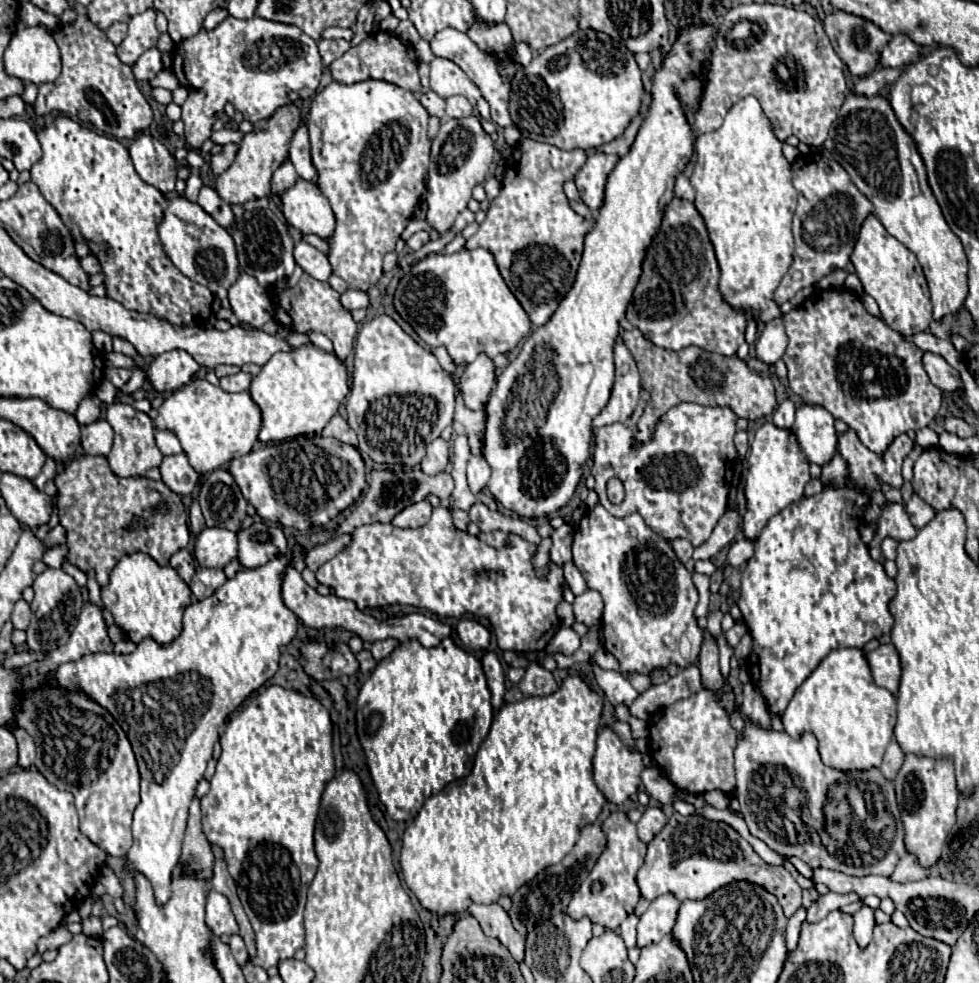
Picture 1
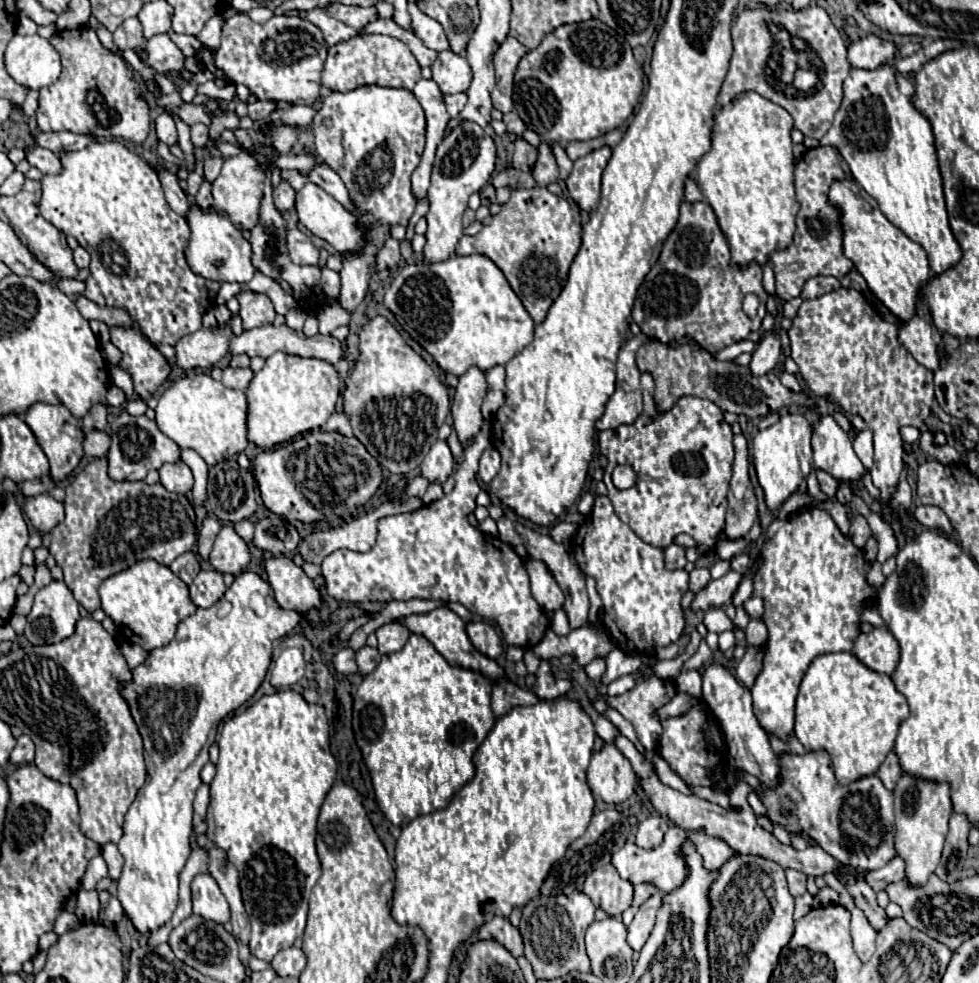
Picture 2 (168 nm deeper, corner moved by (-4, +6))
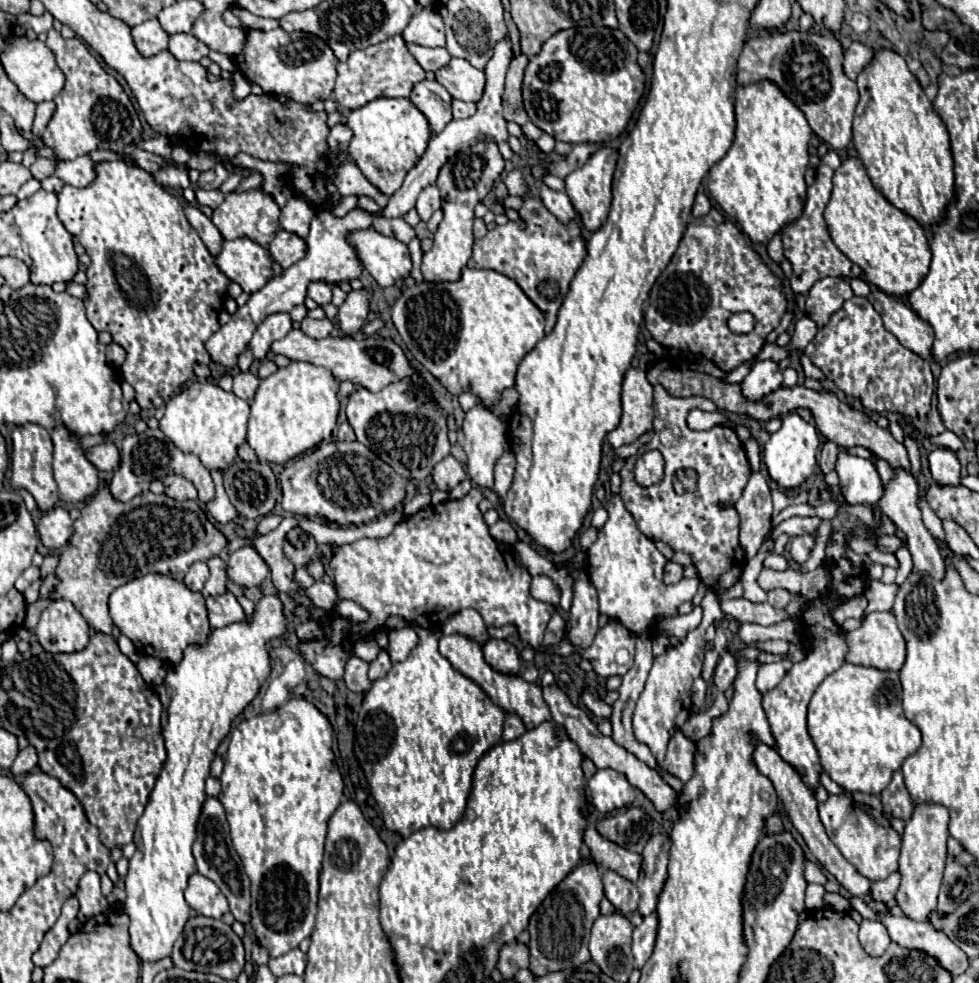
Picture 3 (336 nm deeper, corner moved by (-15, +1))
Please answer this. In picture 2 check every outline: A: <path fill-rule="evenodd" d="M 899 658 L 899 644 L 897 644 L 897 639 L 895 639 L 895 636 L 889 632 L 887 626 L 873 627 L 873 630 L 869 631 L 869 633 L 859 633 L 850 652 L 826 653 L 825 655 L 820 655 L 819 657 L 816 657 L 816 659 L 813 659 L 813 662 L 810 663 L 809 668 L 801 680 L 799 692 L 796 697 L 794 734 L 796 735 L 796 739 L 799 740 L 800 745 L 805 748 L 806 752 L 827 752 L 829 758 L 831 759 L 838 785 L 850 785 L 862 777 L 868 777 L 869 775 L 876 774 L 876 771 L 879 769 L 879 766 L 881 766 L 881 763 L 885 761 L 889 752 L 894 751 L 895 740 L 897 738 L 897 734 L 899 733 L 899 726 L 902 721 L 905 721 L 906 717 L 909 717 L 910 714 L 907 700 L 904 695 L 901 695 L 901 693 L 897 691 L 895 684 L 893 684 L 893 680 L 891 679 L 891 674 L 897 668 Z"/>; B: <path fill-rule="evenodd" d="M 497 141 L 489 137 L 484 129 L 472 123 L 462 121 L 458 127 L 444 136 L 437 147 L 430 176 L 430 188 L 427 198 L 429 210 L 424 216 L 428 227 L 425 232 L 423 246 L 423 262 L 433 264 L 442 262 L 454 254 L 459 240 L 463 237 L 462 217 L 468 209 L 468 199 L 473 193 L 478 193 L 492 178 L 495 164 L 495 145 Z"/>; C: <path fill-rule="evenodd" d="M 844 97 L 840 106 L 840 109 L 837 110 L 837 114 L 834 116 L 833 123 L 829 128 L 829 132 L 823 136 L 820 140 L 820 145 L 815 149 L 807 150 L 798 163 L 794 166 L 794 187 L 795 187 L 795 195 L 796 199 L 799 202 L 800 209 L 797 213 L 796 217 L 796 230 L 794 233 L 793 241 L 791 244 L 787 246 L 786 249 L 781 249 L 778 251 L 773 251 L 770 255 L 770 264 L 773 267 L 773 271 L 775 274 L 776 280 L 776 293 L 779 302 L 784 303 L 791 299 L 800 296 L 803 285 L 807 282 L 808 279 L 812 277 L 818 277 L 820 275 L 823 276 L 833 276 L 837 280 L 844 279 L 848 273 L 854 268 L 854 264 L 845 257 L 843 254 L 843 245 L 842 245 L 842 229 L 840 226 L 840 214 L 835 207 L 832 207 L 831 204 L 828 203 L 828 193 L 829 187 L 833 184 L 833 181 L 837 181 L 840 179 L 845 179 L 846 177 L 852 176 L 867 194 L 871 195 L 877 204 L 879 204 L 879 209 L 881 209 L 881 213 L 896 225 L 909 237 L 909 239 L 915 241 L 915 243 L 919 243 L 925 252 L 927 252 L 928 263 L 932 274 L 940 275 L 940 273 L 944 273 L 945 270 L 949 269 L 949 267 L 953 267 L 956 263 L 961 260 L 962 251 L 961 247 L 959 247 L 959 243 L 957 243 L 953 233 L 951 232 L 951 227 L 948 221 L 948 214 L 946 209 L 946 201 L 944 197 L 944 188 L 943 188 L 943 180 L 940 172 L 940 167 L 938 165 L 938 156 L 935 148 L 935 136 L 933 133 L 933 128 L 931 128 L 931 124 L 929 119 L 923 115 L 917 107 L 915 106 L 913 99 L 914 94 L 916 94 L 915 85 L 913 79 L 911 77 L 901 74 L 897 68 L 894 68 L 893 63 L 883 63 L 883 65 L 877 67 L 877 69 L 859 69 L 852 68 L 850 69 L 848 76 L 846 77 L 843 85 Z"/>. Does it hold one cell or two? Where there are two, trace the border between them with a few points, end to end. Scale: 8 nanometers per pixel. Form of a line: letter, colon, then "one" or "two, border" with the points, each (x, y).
A: two, border (849, 652), (852, 652), (873, 670), (890, 676)
B: one
C: two, border (821, 144), (827, 143), (836, 149), (850, 175)

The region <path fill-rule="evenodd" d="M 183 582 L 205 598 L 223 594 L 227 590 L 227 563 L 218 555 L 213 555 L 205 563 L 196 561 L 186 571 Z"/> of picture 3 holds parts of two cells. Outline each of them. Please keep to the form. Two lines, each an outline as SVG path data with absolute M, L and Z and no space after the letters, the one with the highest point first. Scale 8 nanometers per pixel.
M213 555L205 564L209 568L209 578L201 591L202 595L206 598L223 594L227 590L227 563L220 556Z
M204 562L191 564L183 578L184 584L192 591L201 592L209 578L209 568Z

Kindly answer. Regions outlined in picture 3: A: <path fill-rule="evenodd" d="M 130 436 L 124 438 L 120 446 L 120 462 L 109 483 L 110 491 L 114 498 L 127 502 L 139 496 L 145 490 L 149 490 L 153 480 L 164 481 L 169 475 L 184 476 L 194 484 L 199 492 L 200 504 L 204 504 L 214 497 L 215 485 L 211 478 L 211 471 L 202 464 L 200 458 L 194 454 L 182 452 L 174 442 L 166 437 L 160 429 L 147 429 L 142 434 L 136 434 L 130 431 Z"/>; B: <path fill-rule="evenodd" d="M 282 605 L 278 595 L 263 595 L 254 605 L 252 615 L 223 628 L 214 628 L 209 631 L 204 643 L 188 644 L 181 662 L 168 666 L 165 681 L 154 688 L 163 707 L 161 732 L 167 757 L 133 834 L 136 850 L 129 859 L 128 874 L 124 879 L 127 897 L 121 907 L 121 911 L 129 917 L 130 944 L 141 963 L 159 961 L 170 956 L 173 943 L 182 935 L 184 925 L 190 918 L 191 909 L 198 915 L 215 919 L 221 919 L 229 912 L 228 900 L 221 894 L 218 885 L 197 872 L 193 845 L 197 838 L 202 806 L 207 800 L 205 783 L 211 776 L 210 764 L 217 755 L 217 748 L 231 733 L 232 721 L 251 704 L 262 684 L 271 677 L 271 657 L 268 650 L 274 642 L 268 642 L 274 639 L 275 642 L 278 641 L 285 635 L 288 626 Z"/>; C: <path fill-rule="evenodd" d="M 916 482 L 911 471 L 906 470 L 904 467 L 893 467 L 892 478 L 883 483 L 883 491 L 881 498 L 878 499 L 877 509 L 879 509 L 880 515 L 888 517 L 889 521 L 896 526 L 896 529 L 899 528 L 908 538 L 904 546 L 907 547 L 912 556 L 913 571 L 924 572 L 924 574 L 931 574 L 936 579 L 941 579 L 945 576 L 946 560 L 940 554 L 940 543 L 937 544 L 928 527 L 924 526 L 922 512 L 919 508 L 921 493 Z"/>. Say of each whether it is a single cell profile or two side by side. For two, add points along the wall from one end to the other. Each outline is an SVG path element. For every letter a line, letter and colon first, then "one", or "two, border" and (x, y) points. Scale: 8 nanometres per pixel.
A: one
B: two, border (196, 872), (187, 880), (183, 893), (185, 901), (191, 908)
C: one

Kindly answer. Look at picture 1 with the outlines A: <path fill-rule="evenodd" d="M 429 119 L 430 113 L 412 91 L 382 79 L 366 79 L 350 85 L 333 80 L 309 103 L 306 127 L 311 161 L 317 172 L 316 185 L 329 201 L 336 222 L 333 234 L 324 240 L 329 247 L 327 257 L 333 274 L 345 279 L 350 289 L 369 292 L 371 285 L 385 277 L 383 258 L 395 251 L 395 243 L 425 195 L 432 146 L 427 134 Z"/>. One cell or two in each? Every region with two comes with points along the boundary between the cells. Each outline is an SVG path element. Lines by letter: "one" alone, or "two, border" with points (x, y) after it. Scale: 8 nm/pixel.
A: one

